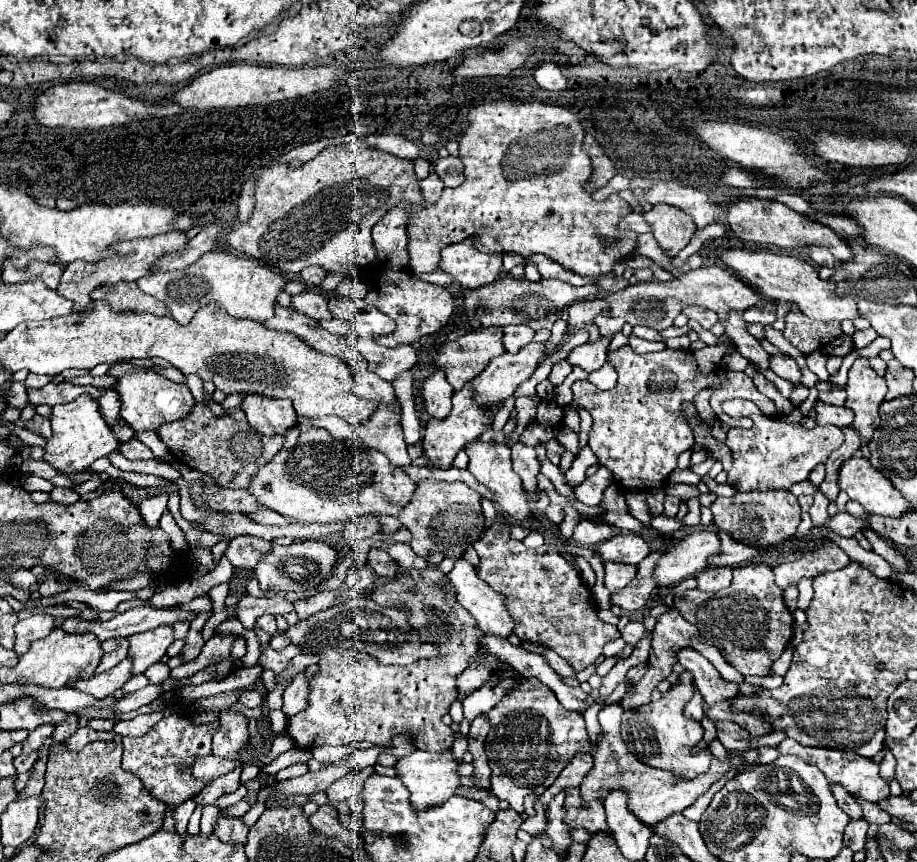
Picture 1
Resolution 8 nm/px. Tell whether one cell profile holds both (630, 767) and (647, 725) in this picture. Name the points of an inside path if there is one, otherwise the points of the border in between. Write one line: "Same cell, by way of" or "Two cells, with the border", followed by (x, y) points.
Two cells, with the border (623, 712), (621, 735), (628, 750), (640, 762), (652, 768), (667, 770), (669, 773), (685, 779)

